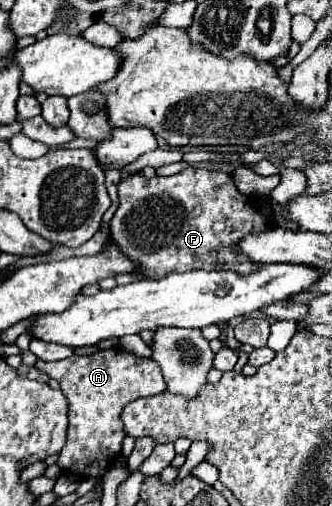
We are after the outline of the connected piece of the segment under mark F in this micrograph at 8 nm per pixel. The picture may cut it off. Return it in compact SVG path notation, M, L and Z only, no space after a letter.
M187 168L175 176L155 176L147 180L143 174L131 174L127 178L121 178L117 184L119 192L119 208L111 220L111 238L129 254L135 258L135 262L141 262L145 266L145 276L159 278L169 272L185 272L191 268L203 268L203 270L237 270L237 272L249 272L253 270L253 262L247 258L235 258L235 254L213 254L213 250L221 250L225 244L237 242L237 238L243 238L249 234L249 230L265 230L267 220L259 214L259 204L251 198L243 196L235 184L231 174L223 172L209 172L201 168Z

